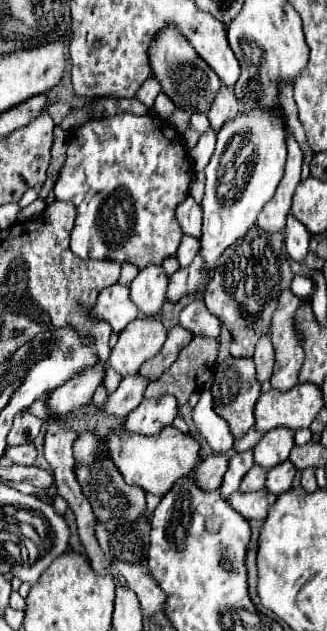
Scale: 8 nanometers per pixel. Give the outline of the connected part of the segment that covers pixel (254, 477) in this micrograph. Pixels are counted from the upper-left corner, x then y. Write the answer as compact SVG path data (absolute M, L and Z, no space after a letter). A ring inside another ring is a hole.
M255 464L255 466L245 474L239 490L241 490L241 492L259 492L259 490L263 490L263 488L265 488L265 476L267 476L265 468L261 468L261 466Z

